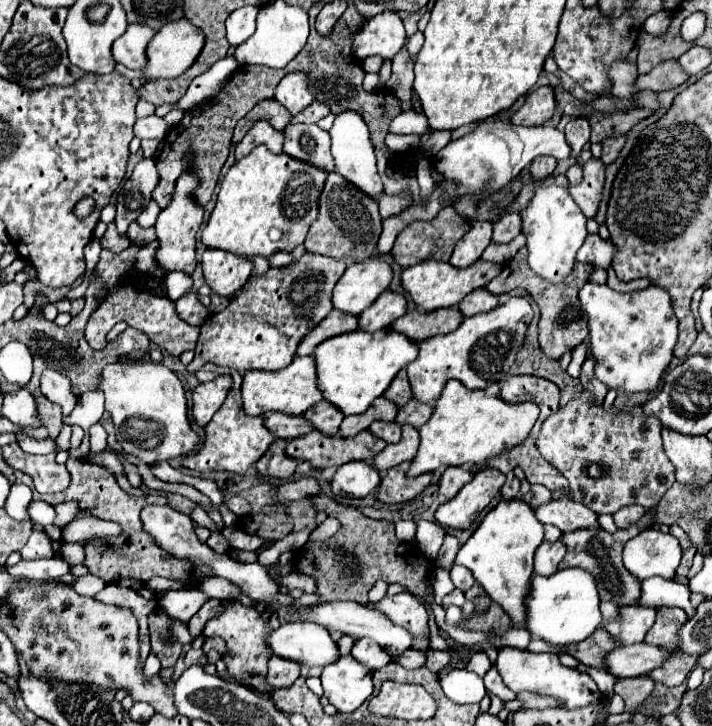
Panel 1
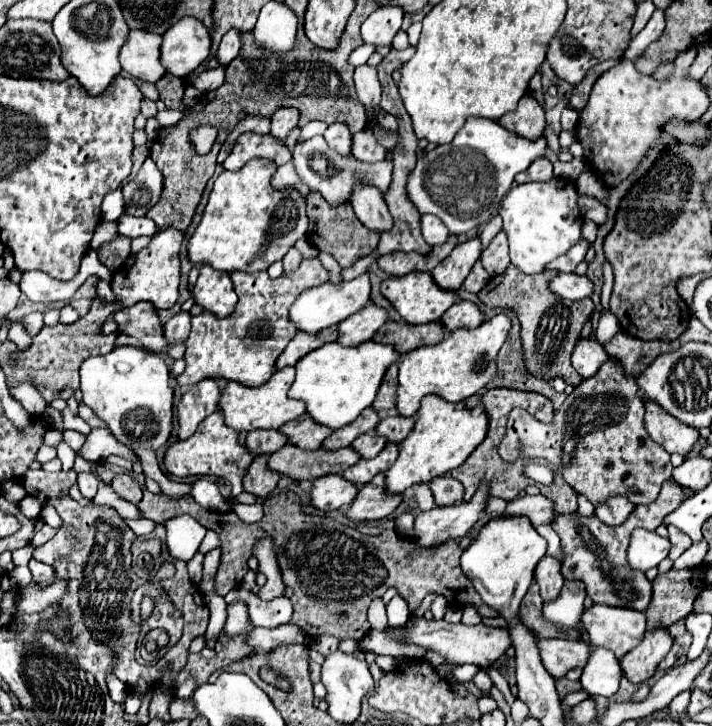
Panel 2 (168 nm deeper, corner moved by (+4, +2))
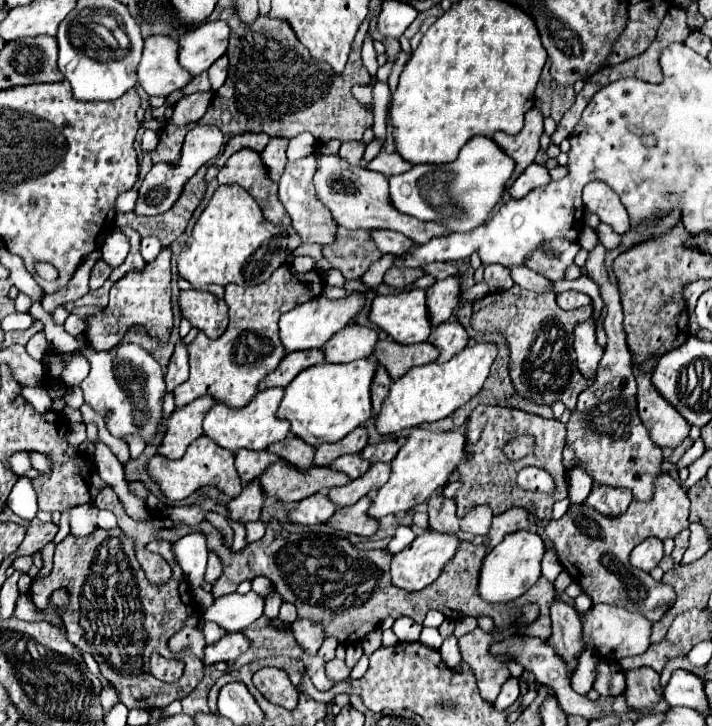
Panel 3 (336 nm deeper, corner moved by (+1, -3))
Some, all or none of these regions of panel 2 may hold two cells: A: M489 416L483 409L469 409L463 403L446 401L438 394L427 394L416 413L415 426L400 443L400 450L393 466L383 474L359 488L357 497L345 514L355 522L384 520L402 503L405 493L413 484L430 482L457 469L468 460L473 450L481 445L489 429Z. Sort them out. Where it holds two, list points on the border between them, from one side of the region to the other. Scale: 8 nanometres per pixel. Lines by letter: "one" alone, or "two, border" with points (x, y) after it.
A: two, border (383, 477), (384, 487), (389, 492), (404, 494)

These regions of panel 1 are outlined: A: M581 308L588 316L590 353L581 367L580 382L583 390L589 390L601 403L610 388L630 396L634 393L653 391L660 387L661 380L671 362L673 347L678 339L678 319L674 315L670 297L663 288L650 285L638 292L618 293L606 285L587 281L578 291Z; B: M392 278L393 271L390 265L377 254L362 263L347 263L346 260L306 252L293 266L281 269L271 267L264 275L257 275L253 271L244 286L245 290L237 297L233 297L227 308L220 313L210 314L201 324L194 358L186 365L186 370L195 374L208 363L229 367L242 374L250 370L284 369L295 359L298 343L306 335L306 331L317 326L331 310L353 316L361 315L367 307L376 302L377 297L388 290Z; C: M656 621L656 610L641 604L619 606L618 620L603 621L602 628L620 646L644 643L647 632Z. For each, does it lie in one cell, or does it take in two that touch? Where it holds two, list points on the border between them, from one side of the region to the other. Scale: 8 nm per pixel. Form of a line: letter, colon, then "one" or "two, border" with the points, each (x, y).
A: two, border (589, 353), (595, 358), (594, 374), (609, 388)
B: two, border (348, 263), (346, 269), (334, 284), (329, 296), (329, 303), (332, 309)
C: one

